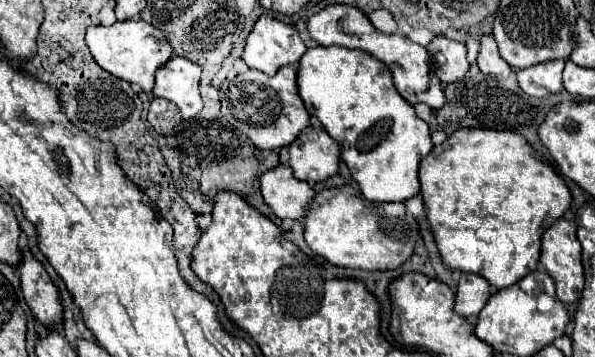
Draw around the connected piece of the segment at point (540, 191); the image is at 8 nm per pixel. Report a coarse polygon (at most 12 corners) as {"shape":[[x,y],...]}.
{"shape":[[456,130],[422,160],[454,310],[534,272],[572,204],[510,130]]}

